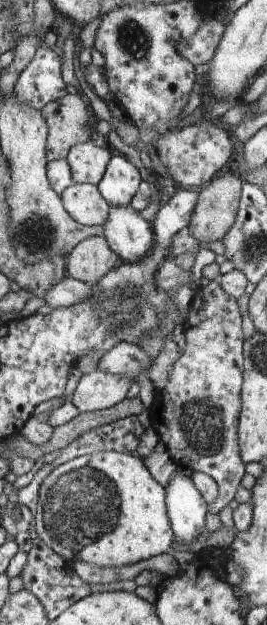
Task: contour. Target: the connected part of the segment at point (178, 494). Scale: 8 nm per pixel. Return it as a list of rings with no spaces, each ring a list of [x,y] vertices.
[[[178,469],[165,488],[168,488],[168,508],[177,544],[191,544],[205,528],[209,505],[195,488],[192,477]]]

